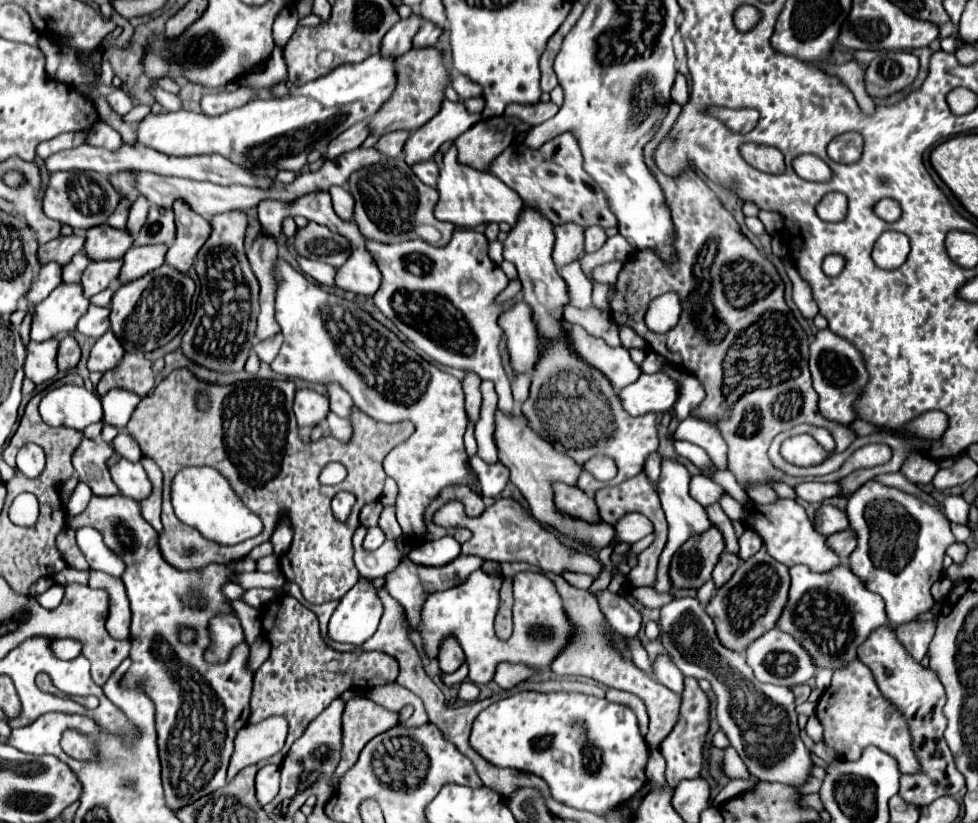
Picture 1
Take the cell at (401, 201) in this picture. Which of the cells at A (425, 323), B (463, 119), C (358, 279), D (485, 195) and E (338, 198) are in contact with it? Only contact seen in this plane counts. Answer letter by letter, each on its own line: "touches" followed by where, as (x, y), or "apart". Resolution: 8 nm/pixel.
A: touches (391, 243)
B: touches (405, 161)
C: touches (359, 230)
D: touches (435, 205)
E: touches (354, 202)

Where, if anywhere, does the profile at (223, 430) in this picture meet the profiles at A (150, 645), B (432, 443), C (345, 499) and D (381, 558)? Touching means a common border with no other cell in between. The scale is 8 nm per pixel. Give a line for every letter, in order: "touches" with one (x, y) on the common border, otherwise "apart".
A: touches (176, 566)
B: touches (388, 423)
C: touches (351, 507)
D: touches (356, 569)

